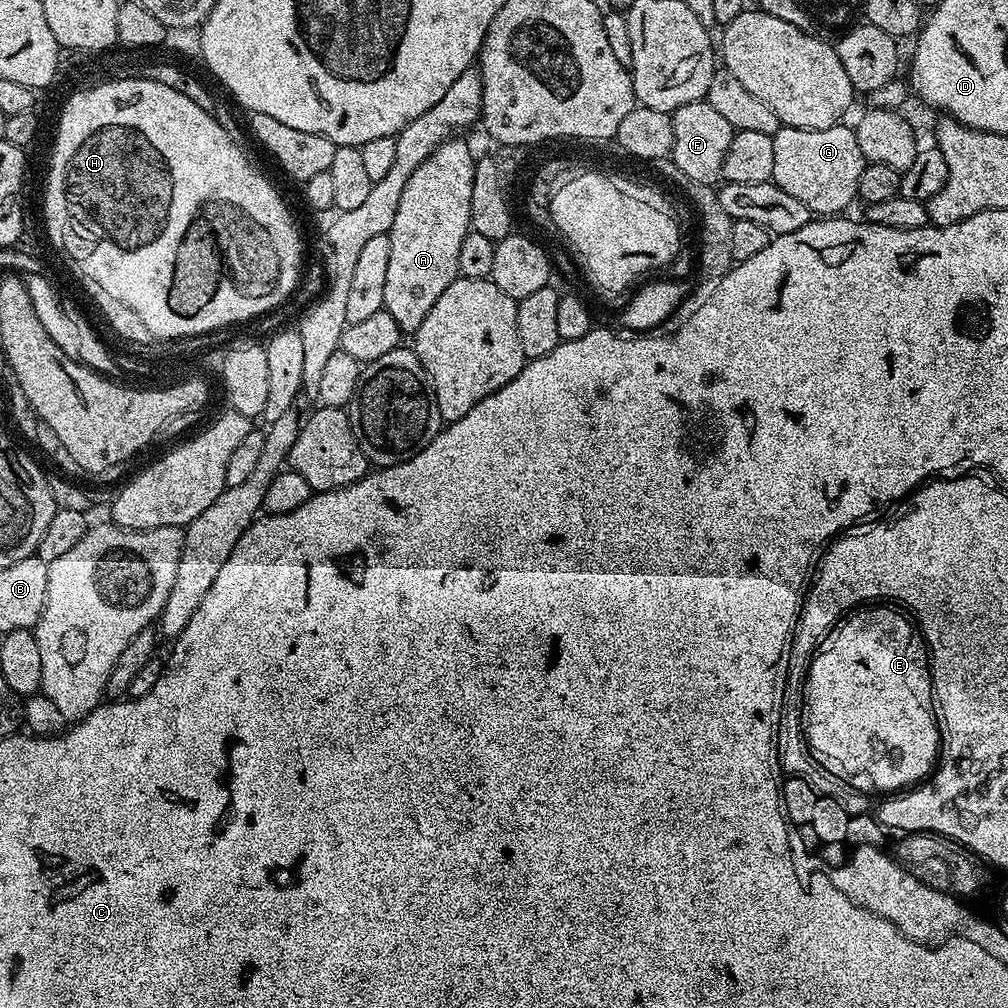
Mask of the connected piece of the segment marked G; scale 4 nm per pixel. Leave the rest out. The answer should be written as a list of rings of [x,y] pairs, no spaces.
[[[841,122],[826,130],[802,130],[781,127],[772,137],[774,142],[774,174],[771,183],[777,184],[786,194],[798,198],[802,206],[820,218],[832,218],[857,199],[858,178],[865,166],[858,138],[847,123]]]

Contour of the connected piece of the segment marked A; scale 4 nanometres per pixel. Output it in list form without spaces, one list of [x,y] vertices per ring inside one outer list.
[[[464,138],[445,140],[414,174],[398,200],[398,214],[388,232],[390,263],[386,269],[384,311],[398,322],[401,333],[415,334],[442,290],[460,276],[458,250],[471,224],[471,186],[477,161]]]

